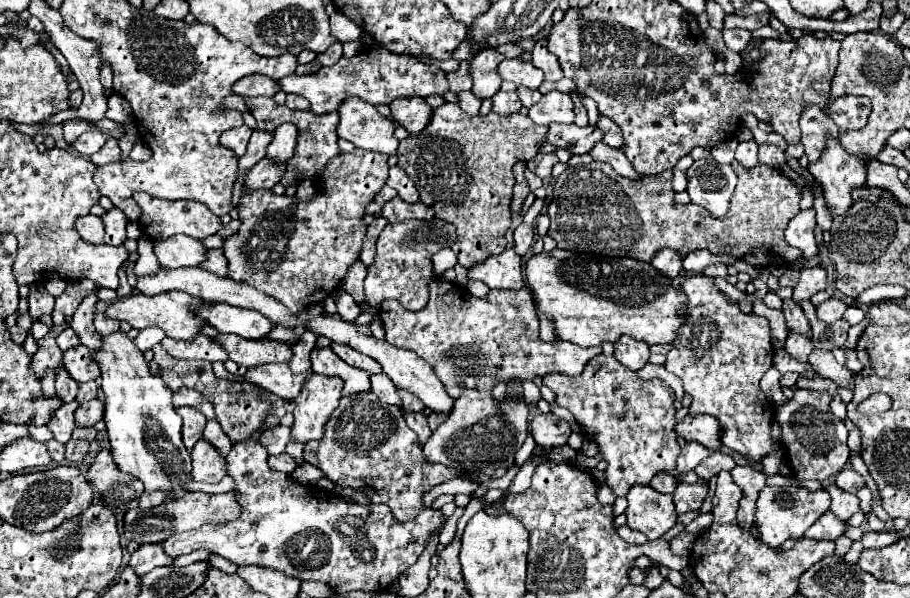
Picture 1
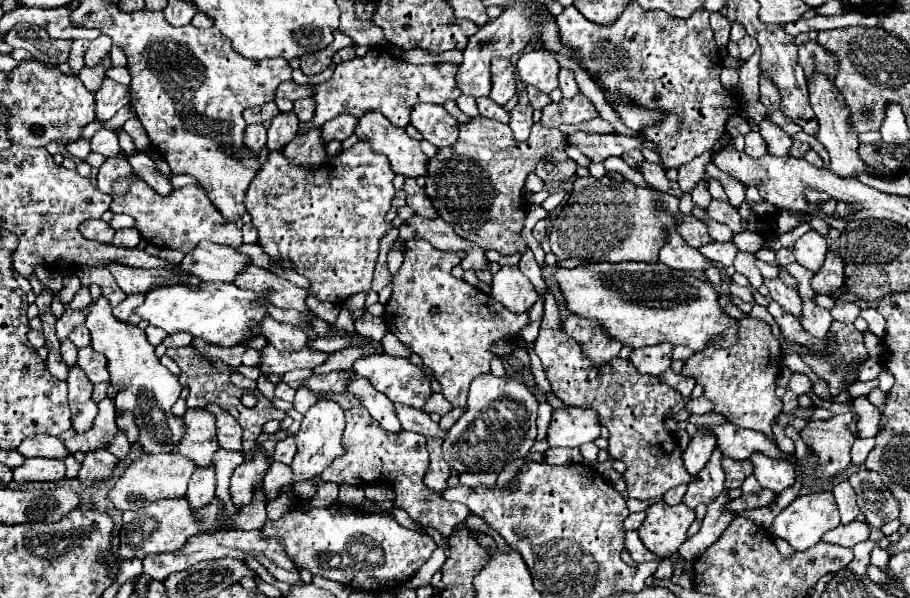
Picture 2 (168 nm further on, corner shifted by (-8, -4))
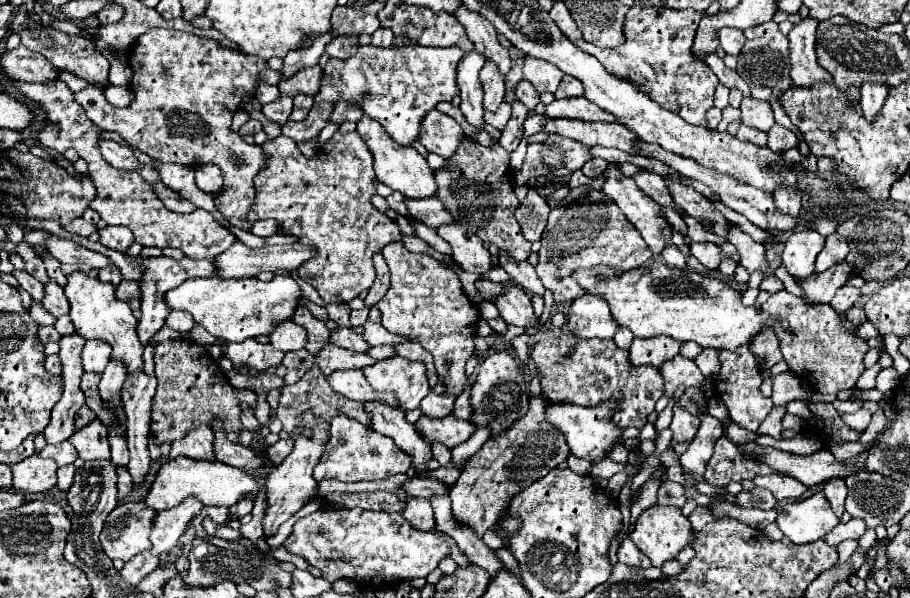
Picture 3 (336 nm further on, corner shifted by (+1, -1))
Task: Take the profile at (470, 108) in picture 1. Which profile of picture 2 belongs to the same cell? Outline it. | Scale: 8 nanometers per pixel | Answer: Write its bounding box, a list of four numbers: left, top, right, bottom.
[477,98,511,124]

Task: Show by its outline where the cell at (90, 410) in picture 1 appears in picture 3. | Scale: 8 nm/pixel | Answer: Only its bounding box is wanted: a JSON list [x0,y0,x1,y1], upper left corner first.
[68,417,110,461]

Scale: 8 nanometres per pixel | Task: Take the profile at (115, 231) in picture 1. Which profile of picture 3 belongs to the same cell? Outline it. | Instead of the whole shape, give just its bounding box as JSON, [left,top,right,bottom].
[100,225,134,253]

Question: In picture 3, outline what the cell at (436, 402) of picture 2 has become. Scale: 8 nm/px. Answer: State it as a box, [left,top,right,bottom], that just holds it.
[420,393,454,417]

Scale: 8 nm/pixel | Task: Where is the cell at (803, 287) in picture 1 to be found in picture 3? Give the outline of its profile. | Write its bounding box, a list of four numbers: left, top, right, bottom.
[816,235,848,275]

